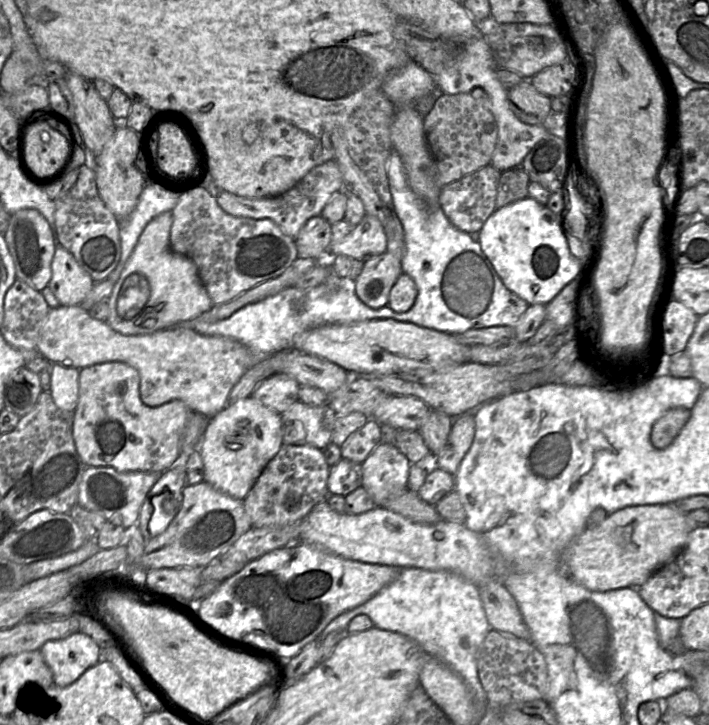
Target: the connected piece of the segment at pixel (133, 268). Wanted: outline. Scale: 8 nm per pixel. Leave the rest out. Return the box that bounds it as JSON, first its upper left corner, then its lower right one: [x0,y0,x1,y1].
[107,211,214,335]

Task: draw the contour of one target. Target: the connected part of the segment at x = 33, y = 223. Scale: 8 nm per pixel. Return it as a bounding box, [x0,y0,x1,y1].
[3,208,55,292]

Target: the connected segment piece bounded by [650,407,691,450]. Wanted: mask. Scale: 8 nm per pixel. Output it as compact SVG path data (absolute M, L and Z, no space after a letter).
M673 408L662 415L652 426L650 442L658 450L667 448L687 423L691 410Z

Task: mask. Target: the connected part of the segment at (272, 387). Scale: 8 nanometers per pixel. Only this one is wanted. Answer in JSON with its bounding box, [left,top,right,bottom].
[252,373,301,414]

